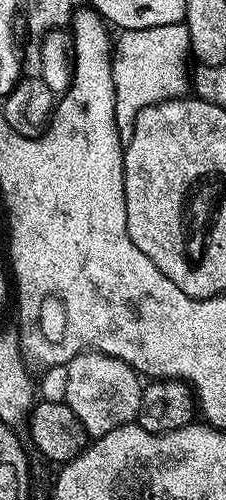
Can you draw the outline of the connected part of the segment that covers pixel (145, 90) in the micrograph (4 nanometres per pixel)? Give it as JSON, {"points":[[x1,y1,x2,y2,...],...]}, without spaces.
{"points":[[184,22,175,25,155,25,151,29,131,29,130,31,121,31,116,36,113,45,113,80,115,81,115,125,119,129,119,137,123,141,127,141,133,136,133,126,135,125,135,117,139,117,139,113,143,109,147,109,156,103,165,103,169,99,180,99,190,90,191,87,191,52,189,50,189,34,185,28]]}

